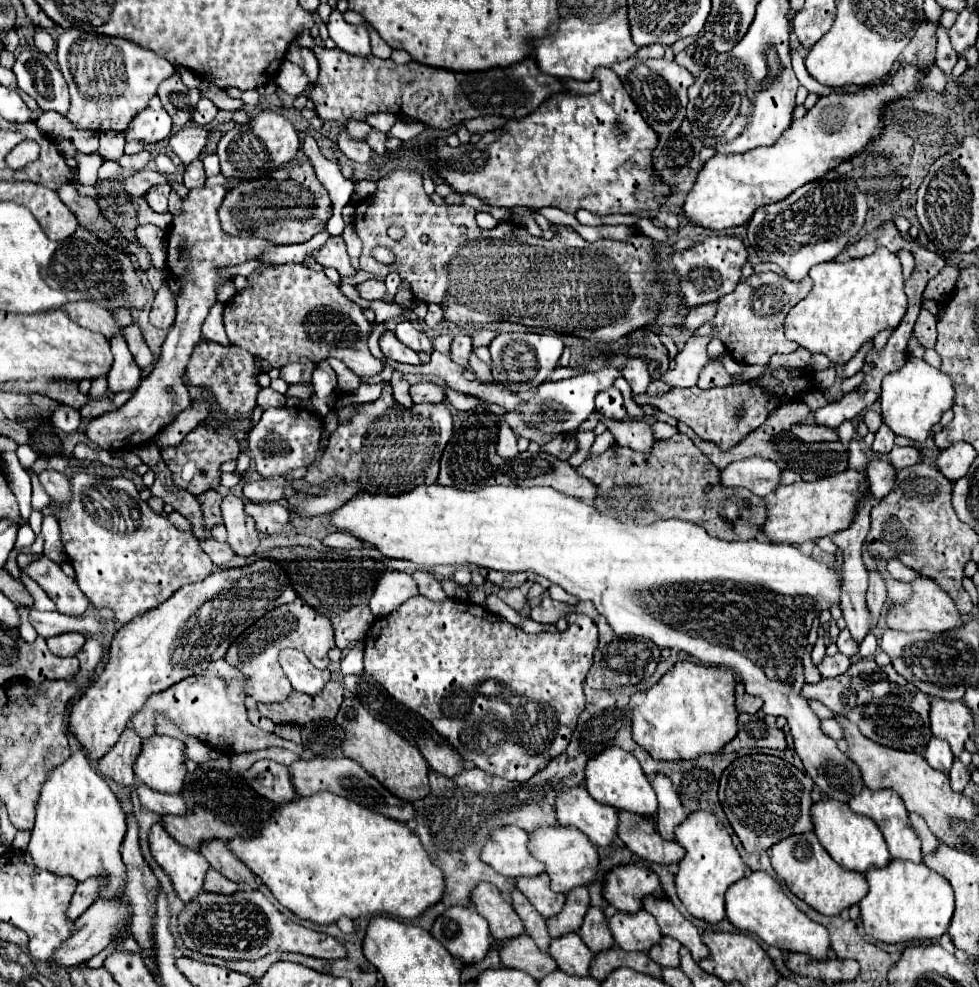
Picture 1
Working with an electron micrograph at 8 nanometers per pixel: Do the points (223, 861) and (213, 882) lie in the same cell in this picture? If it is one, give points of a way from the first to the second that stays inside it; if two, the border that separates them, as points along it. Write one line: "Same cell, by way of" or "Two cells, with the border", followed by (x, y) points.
Two cells, with the border (210, 867), (222, 873), (222, 875), (224, 875), (226, 879), (230, 879), (230, 881), (233, 881), (234, 883), (238, 884)

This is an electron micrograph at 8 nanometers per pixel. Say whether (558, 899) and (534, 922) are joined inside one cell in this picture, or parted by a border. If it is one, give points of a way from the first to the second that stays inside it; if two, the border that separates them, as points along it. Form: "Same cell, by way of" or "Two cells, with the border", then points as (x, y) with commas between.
Two cells, with the border (517, 889), (528, 898), (528, 901), (530, 901), (530, 903), (534, 905), (536, 911), (540, 913), (542, 917), (545, 917), (547, 920)

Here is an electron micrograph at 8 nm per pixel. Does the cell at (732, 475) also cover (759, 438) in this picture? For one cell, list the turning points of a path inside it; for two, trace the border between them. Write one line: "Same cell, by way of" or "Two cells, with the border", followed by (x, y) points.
Two cells, with the border (721, 470), (728, 467), (728, 465), (731, 465), (734, 461), (744, 460), (748, 457), (755, 456), (771, 459), (772, 461), (775, 461), (783, 470)

